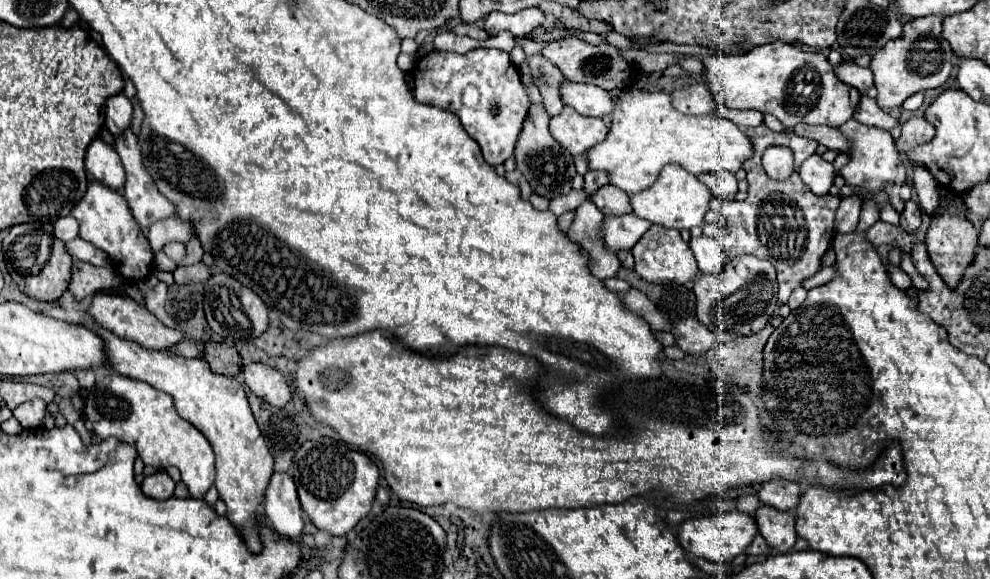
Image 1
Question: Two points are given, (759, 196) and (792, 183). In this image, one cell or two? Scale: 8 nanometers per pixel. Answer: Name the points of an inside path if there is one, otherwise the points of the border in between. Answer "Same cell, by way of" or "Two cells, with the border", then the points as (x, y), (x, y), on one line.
Same cell, by way of (775, 188)

